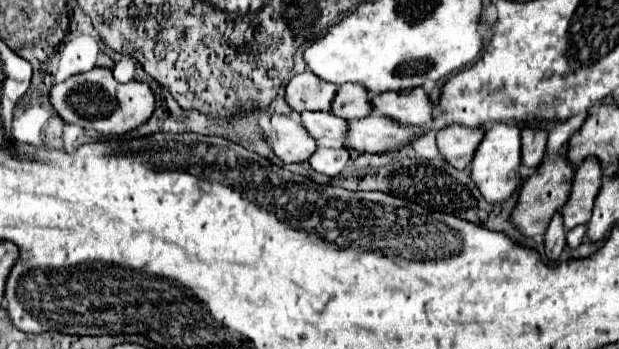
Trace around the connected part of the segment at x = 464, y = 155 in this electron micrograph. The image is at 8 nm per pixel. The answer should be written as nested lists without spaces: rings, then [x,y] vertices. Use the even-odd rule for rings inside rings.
[[[446,127],[436,133],[436,145],[440,151],[440,157],[456,167],[456,169],[466,169],[470,165],[474,147],[482,141],[484,131],[468,131],[468,127]]]

